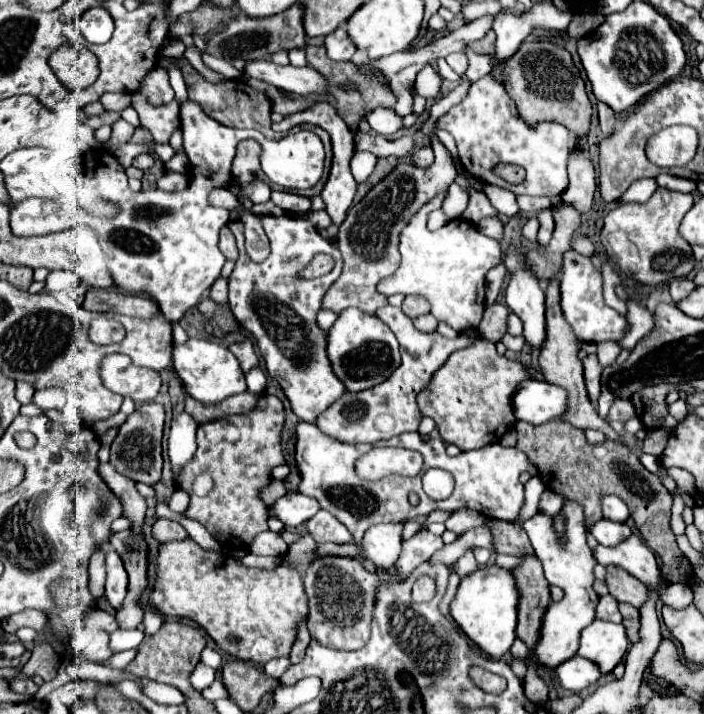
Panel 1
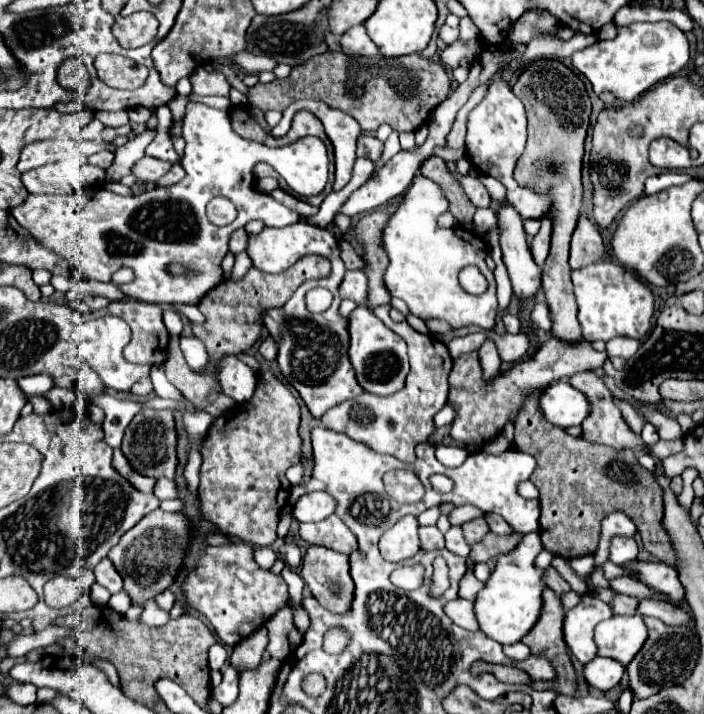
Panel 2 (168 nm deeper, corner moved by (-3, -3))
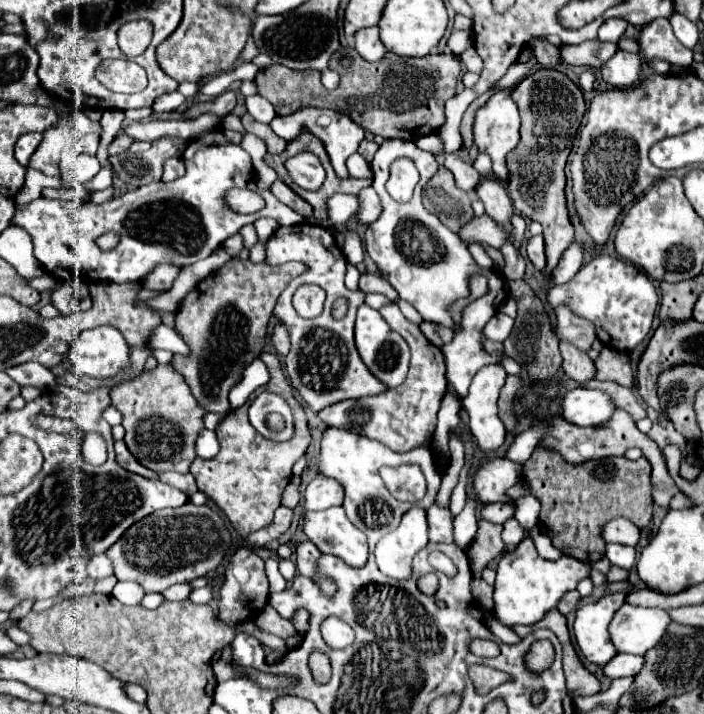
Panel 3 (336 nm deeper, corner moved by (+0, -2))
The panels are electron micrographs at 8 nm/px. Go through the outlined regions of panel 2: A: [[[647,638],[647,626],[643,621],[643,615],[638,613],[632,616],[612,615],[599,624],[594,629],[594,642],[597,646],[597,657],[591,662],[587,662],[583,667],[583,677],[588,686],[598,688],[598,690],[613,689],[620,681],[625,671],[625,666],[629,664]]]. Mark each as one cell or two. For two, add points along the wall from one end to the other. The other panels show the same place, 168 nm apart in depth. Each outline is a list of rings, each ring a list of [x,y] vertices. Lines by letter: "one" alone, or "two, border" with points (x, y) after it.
A: two, border (597, 657), (609, 657), (619, 661), (624, 666)

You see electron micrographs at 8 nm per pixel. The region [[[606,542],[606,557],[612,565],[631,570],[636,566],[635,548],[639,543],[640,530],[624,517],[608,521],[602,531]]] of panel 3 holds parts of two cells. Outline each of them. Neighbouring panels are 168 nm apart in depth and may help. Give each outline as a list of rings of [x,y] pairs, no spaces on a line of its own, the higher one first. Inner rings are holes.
[[[618,517],[612,521],[608,521],[602,531],[602,537],[606,544],[617,543],[636,547],[639,543],[640,530],[634,523],[624,517]]]
[[[617,543],[606,544],[606,557],[612,565],[623,569],[631,570],[633,566],[636,566],[637,557],[635,548],[628,545]]]

